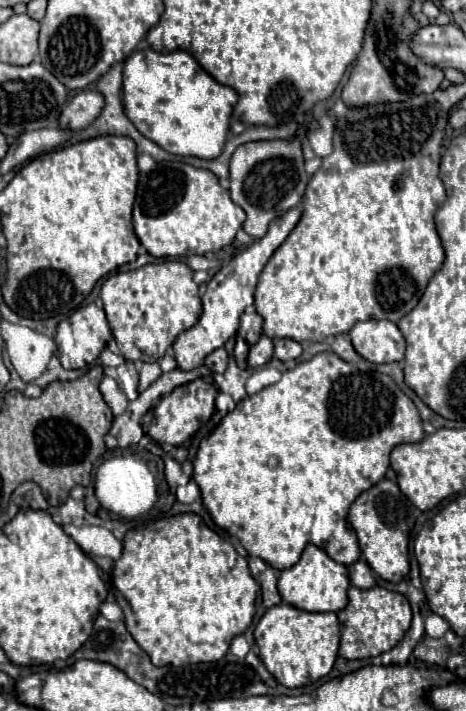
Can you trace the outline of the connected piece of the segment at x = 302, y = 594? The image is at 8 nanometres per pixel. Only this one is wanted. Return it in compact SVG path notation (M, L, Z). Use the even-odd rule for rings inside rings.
M307 544L299 562L281 572L277 582L281 598L305 612L339 612L347 606L347 590L351 582L347 576L347 568L327 556L325 550L317 548L315 544Z

